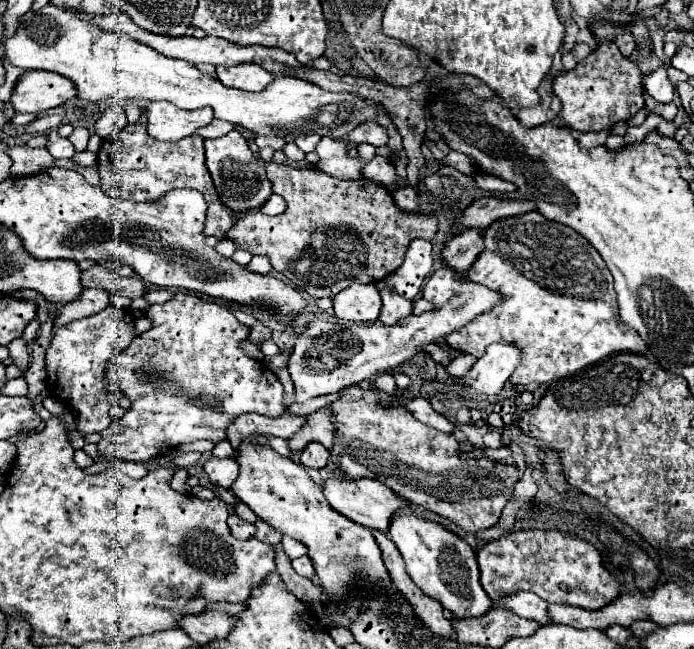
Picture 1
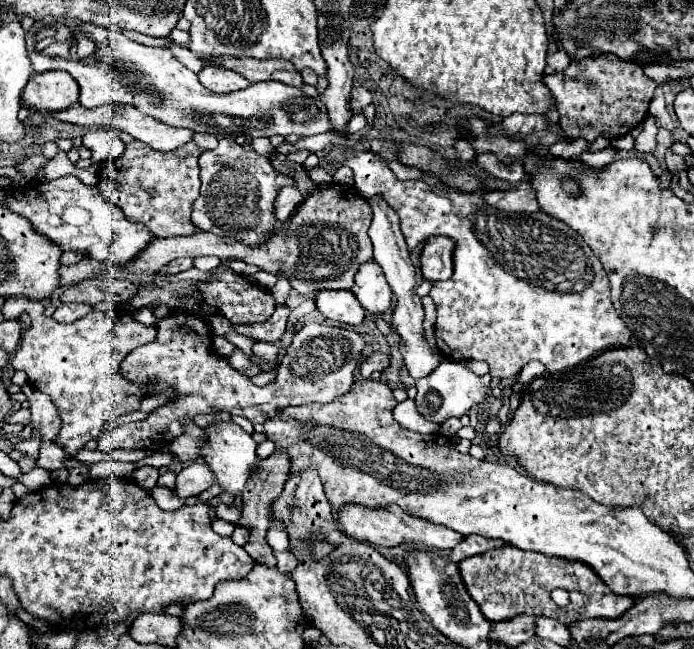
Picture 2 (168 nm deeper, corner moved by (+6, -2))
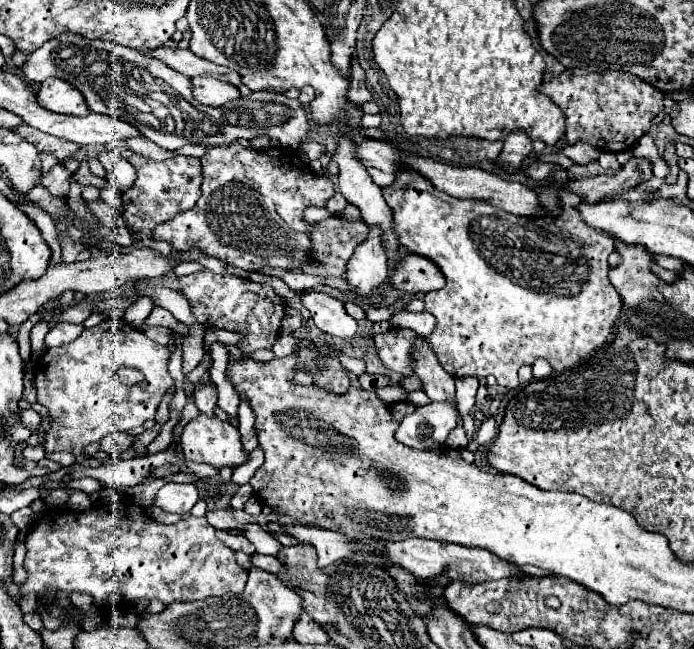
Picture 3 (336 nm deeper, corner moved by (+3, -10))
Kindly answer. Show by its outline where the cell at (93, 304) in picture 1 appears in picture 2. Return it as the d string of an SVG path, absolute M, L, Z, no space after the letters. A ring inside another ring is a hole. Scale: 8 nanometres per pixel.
M60 303L58 307L56 307L56 311L54 311L54 319L56 321L60 321L60 323L72 323L72 321L76 321L76 319L80 319L80 317L86 317L88 313L92 313L94 309L92 309L92 305L88 305L88 303Z

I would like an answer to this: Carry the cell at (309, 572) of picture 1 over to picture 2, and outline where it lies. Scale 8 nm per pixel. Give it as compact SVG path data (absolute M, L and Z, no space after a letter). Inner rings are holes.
M286 551L286 553L274 553L274 555L276 555L276 559L278 559L278 565L276 565L276 567L278 567L284 575L290 575L290 573L296 569L298 563L296 563L296 557L294 557L292 553Z

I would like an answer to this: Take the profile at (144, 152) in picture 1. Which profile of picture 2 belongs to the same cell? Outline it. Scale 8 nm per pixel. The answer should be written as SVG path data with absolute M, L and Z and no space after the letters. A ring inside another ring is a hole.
M132 141L126 145L124 155L112 163L114 169L98 171L98 189L110 203L118 205L128 219L148 225L156 237L200 233L200 229L190 221L192 203L200 195L200 153L202 149L192 141L170 153L160 153L140 141Z

